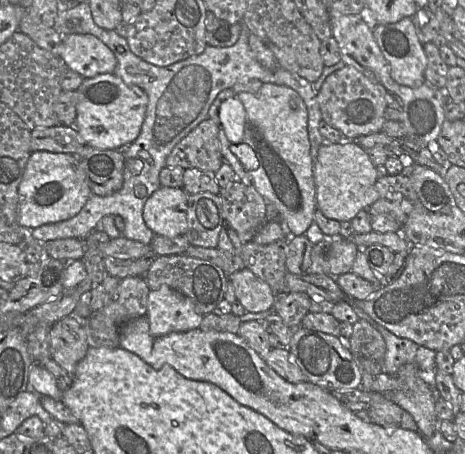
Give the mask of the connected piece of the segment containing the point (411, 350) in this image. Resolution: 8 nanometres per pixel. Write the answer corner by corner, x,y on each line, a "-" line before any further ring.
354,307
360,319
366,320
383,336
386,352
382,363
382,373
396,374
404,365
414,364
421,373
435,370
436,351
419,345
407,338
401,338
376,323
362,309

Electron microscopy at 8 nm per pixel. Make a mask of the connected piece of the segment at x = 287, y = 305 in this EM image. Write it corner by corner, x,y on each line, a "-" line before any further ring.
303,292
276,294
274,312
279,314
291,329
301,326
302,319
310,312
311,298

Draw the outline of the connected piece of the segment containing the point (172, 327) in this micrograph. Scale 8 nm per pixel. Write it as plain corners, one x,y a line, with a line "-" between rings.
165,284
149,292
146,316
154,336
200,328
204,317
189,298

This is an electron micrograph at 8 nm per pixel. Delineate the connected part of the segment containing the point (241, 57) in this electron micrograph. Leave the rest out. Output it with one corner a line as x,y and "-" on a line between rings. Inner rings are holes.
88,1
66,3
59,12
53,29
60,35
92,34
99,38
114,53
117,65
114,73
125,83
135,85
145,91
148,96
145,119
140,133
135,141
123,150
124,170
123,186
109,196
91,194
83,208
72,218
37,228
29,229
29,237
40,242
78,238
86,239
93,231
99,229
100,221
107,215
118,215
124,219
125,230
123,236
150,245
155,234
146,225
143,219
143,208
147,199
161,187
160,171
166,167
166,159
173,148
195,127
208,117
208,111
224,89
232,89
239,82
252,79
262,83
273,83
287,86
296,91
304,101
308,112
308,135
311,145
311,156
315,164
318,151
324,143
319,132
323,122
317,93
312,83
293,74
282,67
267,69
254,57
249,47
250,31
241,20
241,32
237,42
230,47
216,47
207,45
199,55
178,61
168,66
156,66
136,56
129,48
127,40
115,30
106,30
99,27
93,20

